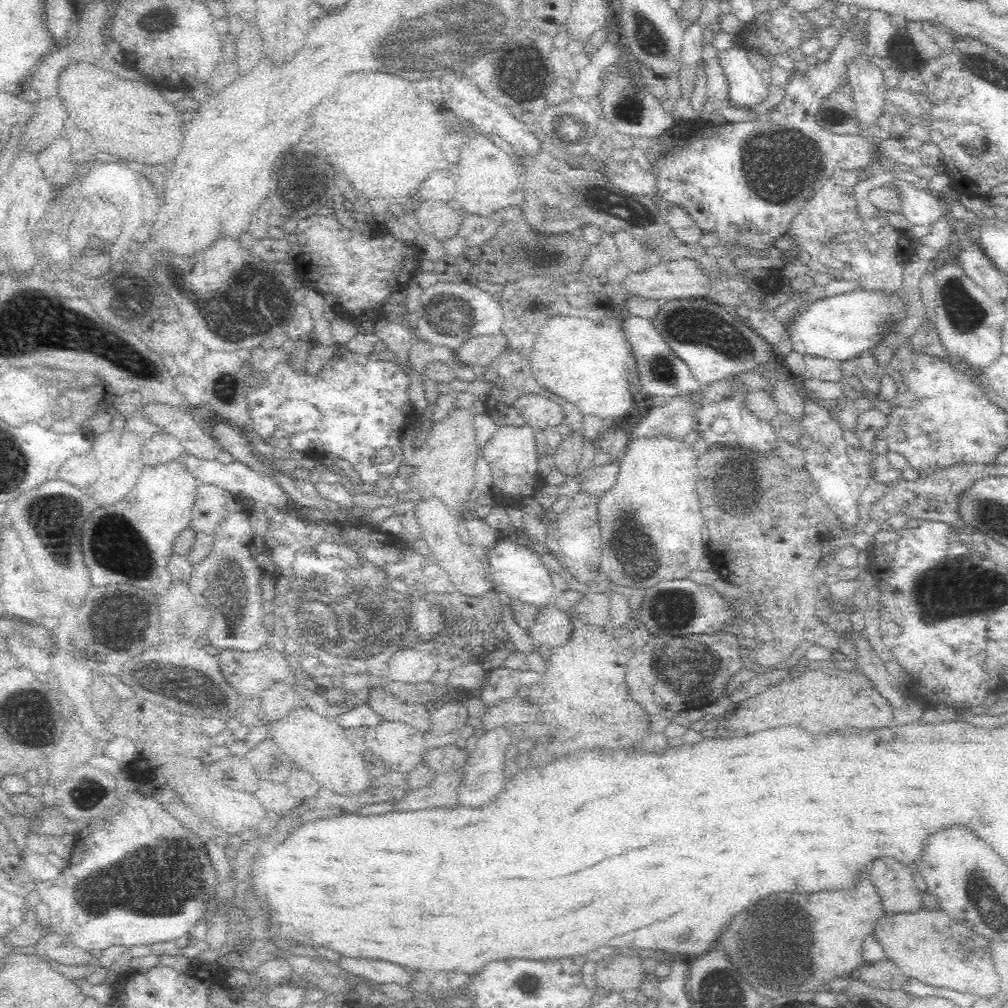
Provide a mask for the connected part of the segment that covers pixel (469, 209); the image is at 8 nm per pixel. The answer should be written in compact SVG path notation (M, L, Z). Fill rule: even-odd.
M476 136L474 140L470 140L464 146L462 152L462 160L458 166L458 184L456 184L456 194L454 198L458 200L458 204L462 206L464 214L468 216L480 216L480 218L488 218L500 210L508 210L508 208L518 208L524 200L525 194L516 172L512 170L512 164L508 160L508 156L498 150L490 140Z

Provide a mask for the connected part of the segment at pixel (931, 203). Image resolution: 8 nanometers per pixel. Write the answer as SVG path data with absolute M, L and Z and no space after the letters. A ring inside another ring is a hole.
M908 176L896 181L904 195L903 215L914 226L932 227L944 217L949 217L941 197L919 189Z

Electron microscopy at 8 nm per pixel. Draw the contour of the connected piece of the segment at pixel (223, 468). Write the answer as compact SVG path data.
M180 454L178 464L182 464L200 484L210 484L222 491L243 494L252 498L258 505L288 502L280 487L274 485L270 477L264 477L250 468L233 461L222 464L218 460L200 460L190 454Z

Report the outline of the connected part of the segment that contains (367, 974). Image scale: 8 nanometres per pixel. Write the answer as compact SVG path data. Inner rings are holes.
M342 956L338 960L340 968L348 976L356 976L360 980L372 981L386 985L386 982L396 982L400 986L406 986L410 982L404 968L390 964L390 962L378 962L378 960L366 960L366 958L346 958Z

